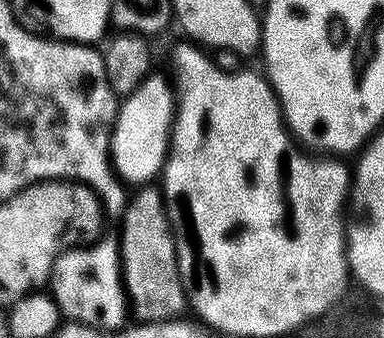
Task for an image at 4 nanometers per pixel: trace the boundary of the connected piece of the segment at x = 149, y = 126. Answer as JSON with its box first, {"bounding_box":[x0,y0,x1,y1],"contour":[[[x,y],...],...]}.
{"bounding_box":[110,75,176,187],"contour":[[[151,75],[138,88],[125,94],[114,118],[114,131],[110,135],[111,154],[130,153],[130,181],[142,187],[161,174],[170,148],[170,135],[176,116],[176,93],[162,77]]]}

